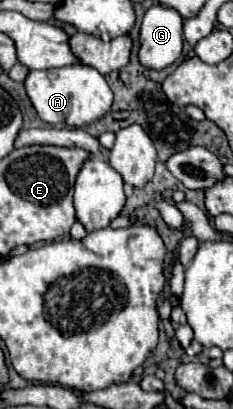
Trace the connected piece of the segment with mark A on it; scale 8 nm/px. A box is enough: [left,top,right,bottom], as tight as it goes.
[25,64,113,126]

